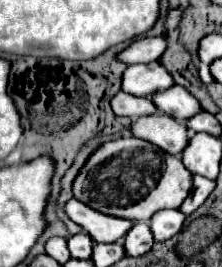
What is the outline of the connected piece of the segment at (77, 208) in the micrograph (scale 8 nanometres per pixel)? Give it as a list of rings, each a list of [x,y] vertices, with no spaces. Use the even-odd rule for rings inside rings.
[[[69,199],[63,205],[65,215],[81,225],[95,243],[115,243],[125,237],[125,233],[133,227],[127,219],[109,219],[109,215],[91,211],[87,205],[79,203],[77,199]]]

